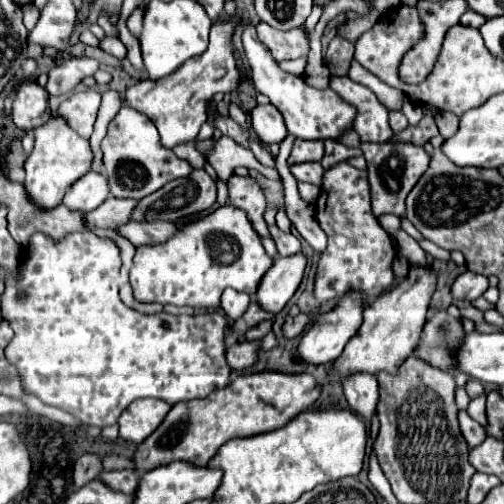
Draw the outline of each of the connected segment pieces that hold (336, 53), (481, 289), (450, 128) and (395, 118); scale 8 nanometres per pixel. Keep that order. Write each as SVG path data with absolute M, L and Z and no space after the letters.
M335 35L325 53L325 65L327 65L329 73L331 75L347 75L351 61L353 61L353 51L355 51L355 43Z
M471 271L461 273L453 285L451 285L451 295L453 299L467 299L467 301L475 301L477 297L481 297L485 293L485 289L489 287L489 281L485 275L477 275Z
M439 111L435 119L437 119L437 127L439 127L441 135L449 137L449 135L457 133L457 129L459 129L459 117L457 115L447 113L447 111Z
M389 111L389 123L393 125L393 131L403 131L409 123L407 123L407 117L401 113L401 111Z

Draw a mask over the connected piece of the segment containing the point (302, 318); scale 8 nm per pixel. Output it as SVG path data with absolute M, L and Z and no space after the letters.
M299 313L297 317L287 317L287 321L283 323L283 337L287 339L293 339L293 337L299 337L301 331L307 327L309 323L309 317Z

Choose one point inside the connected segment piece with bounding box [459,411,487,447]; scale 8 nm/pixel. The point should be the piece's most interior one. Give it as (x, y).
(475, 434)

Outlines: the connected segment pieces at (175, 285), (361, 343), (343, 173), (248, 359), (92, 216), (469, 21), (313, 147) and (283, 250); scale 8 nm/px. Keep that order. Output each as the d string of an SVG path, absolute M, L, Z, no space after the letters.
M223 205L201 219L181 225L165 243L137 247L129 283L133 297L141 303L189 305L201 311L217 311L223 289L233 287L253 295L271 265L273 259L265 253L247 213L233 205Z
M411 265L407 277L395 285L391 291L379 295L363 311L363 325L357 335L347 343L343 355L335 361L335 371L339 377L347 377L355 371L387 371L397 373L397 365L405 361L417 347L421 337L421 325L427 321L427 309L437 287L437 273L431 267Z
M347 163L327 169L323 173L321 195L315 203L315 217L329 239L315 277L315 297L319 303L333 301L349 289L361 289L365 295L377 297L393 287L391 261L395 245L371 211L371 187L365 171Z
M259 341L237 343L231 349L227 349L227 363L231 369L243 371L257 361L257 351L259 351Z
M109 197L97 209L87 213L87 221L91 227L113 229L113 225L117 225L117 221L129 221L131 219L131 213L137 207L137 203L139 201L135 201L135 199Z
M465 13L465 15L461 15L461 19L459 19L459 23L461 25L467 25L467 27L475 27L475 29L479 29L483 23L485 23L485 19L479 15L479 13Z
M295 139L293 151L289 157L289 165L305 163L305 161L321 161L321 157L323 157L323 141Z
M277 225L269 227L269 231L271 231L271 237L273 237L275 243L277 243L279 257L289 257L289 255L295 255L295 253L301 251L301 243L299 243L299 239L297 239L295 235L283 233Z

